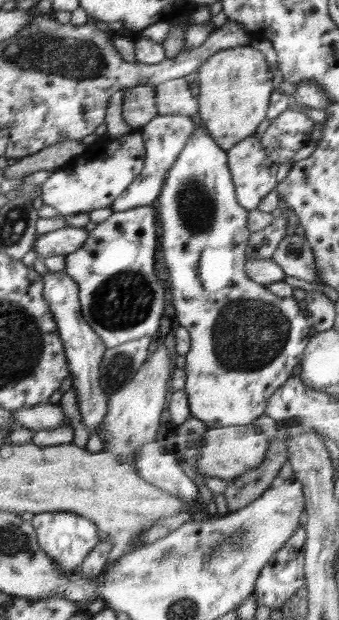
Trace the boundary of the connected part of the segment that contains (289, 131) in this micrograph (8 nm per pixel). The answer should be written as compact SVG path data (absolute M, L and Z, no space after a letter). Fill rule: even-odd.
M287 110L269 120L266 131L260 135L268 157L277 164L294 163L296 151L310 141L314 123L306 114L296 110Z

